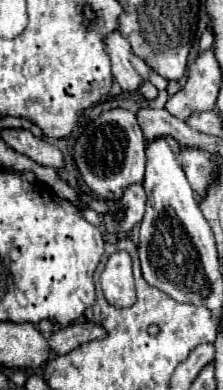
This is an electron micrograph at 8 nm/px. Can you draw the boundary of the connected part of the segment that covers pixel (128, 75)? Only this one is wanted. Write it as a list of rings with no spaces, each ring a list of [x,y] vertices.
[[[120,31],[106,35],[104,47],[112,63],[112,75],[122,91],[136,91],[140,83],[148,79],[148,65],[132,53],[130,43],[120,35]]]

